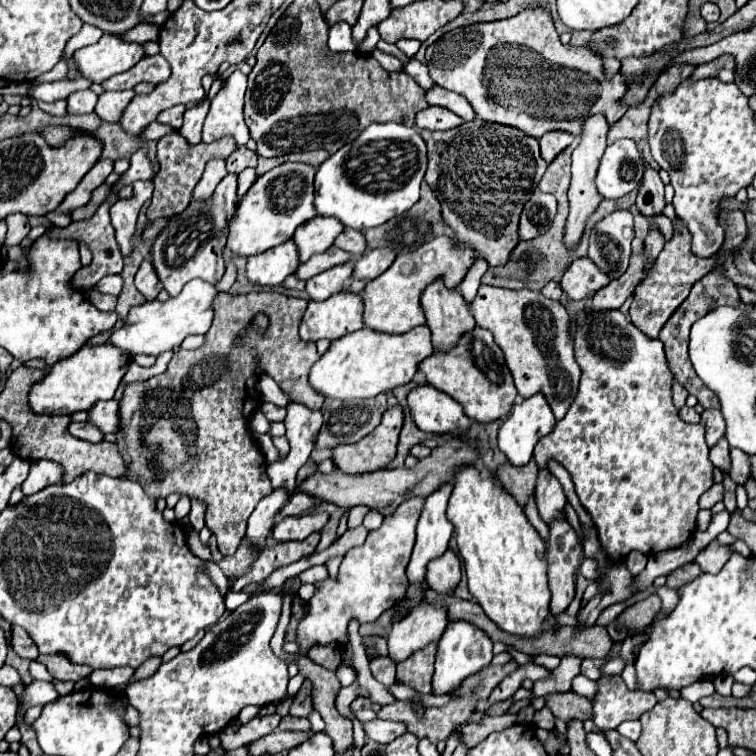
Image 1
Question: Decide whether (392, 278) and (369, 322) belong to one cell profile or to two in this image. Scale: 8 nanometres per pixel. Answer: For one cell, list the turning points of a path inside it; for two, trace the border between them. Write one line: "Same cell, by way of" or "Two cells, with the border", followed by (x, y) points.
Same cell, by way of (380, 311)

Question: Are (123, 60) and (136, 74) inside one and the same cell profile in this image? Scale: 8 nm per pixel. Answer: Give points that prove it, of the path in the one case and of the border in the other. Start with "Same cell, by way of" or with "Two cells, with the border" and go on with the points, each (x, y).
Two cells, with the border (101, 84), (104, 80), (112, 78), (112, 76), (127, 72), (145, 55)

